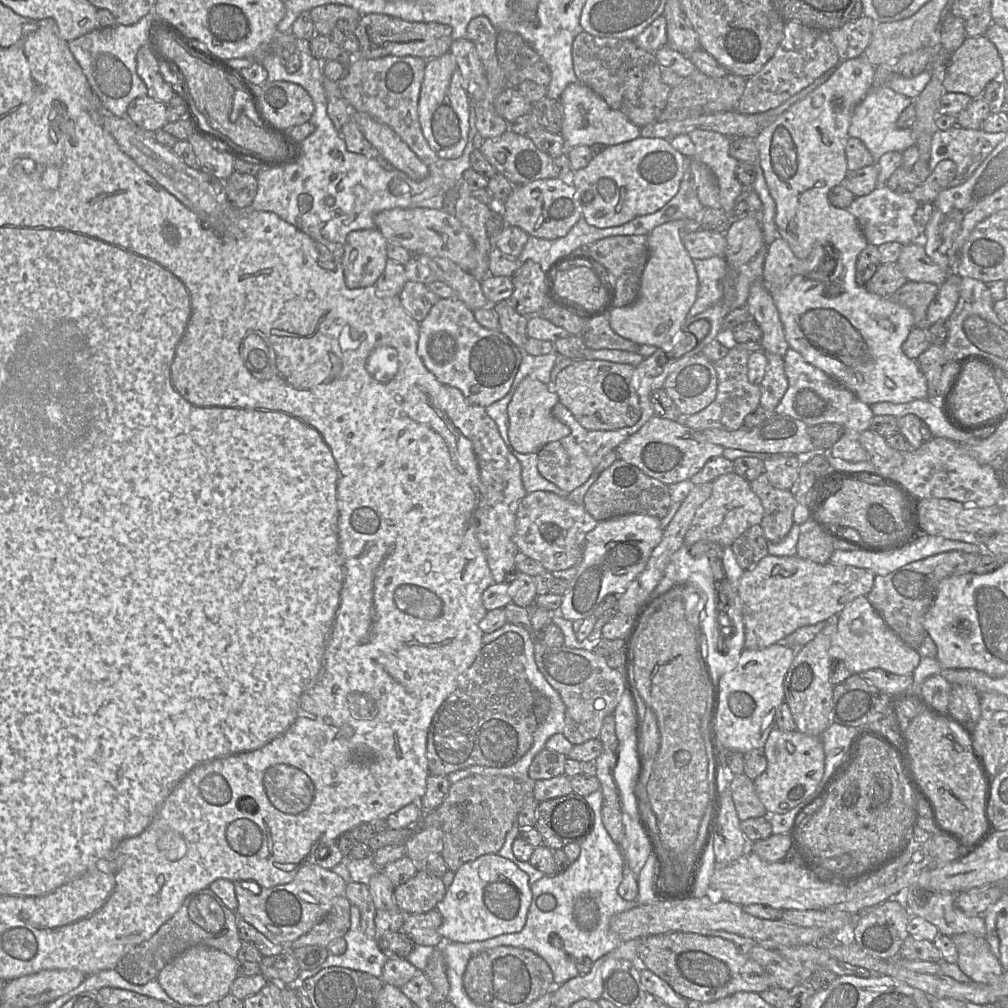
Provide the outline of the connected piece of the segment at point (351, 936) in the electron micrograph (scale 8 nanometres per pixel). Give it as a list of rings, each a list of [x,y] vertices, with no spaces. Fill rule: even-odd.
[[[351,905],[350,928],[344,935],[346,951],[342,955],[331,955],[312,970],[299,973],[299,983],[315,976],[321,970],[329,967],[344,967],[355,971],[369,973],[381,979],[383,967],[388,958],[380,950],[377,940],[369,938],[361,929],[360,911]]]

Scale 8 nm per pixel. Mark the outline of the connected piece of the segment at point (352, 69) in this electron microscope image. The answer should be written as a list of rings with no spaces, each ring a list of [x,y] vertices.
[[[386,56],[379,59],[355,57],[338,84],[351,109],[391,127],[418,158],[429,166],[440,158],[425,139],[418,116],[426,61],[413,56]]]

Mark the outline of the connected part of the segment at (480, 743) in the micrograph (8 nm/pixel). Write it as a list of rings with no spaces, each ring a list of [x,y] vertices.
[[[508,632],[484,645],[456,690],[435,713],[427,736],[430,774],[448,776],[470,766],[506,768],[517,763],[532,747],[538,721],[534,715],[533,690],[525,673],[525,644],[516,632]]]

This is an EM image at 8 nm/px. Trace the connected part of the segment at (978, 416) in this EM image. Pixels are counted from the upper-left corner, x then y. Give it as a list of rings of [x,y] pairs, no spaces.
[[[973,361],[963,367],[952,392],[951,408],[964,426],[988,420],[1005,409],[1001,390],[985,365]]]

